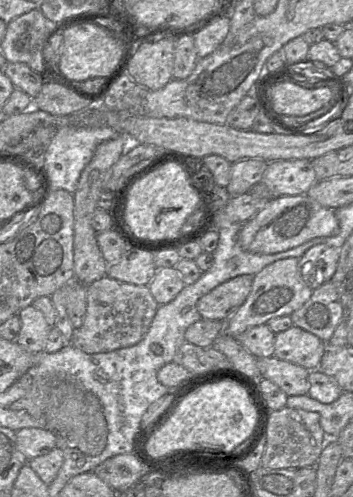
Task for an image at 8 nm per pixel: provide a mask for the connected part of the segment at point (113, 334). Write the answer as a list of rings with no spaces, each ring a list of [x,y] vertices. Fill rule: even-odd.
[[[108,275],[86,287],[87,309],[82,325],[75,328],[71,342],[88,353],[105,353],[139,343],[149,330],[158,304],[148,286],[138,286],[115,280]]]

